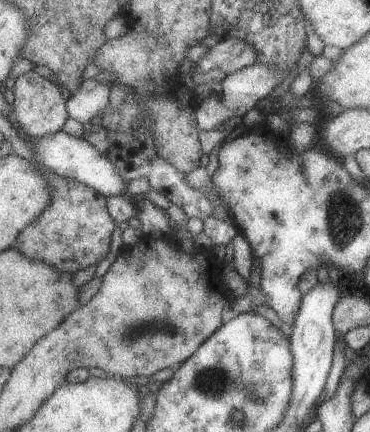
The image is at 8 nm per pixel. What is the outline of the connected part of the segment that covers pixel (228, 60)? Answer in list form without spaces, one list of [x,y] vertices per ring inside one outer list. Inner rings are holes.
[[[229,37],[210,47],[209,53],[205,53],[197,61],[197,65],[202,70],[221,69],[223,73],[227,74],[256,63],[257,53],[255,53],[253,45],[249,45],[241,39]]]

